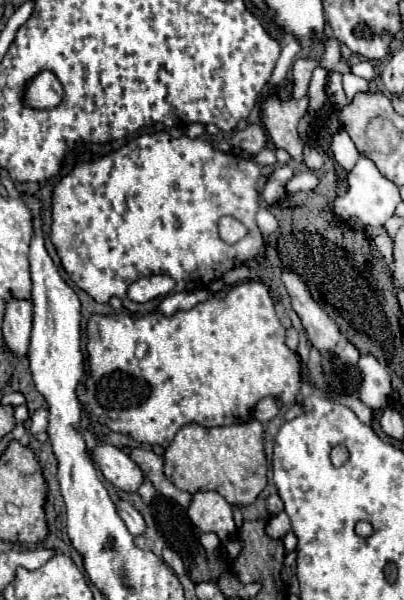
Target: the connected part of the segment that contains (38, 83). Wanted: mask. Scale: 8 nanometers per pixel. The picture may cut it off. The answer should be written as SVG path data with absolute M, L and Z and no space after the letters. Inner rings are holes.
M49 70L33 76L23 92L23 102L31 108L55 108L63 98L61 82Z

